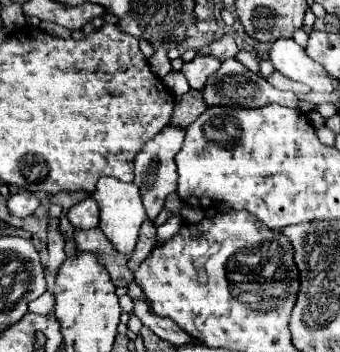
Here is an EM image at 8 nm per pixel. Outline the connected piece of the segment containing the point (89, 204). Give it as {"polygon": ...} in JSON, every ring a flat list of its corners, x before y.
{"polygon":[[84,199,76,205,72,205,68,211,66,211,66,217,68,221,72,223,74,229,92,229,92,227,98,227,98,205,94,199]]}

